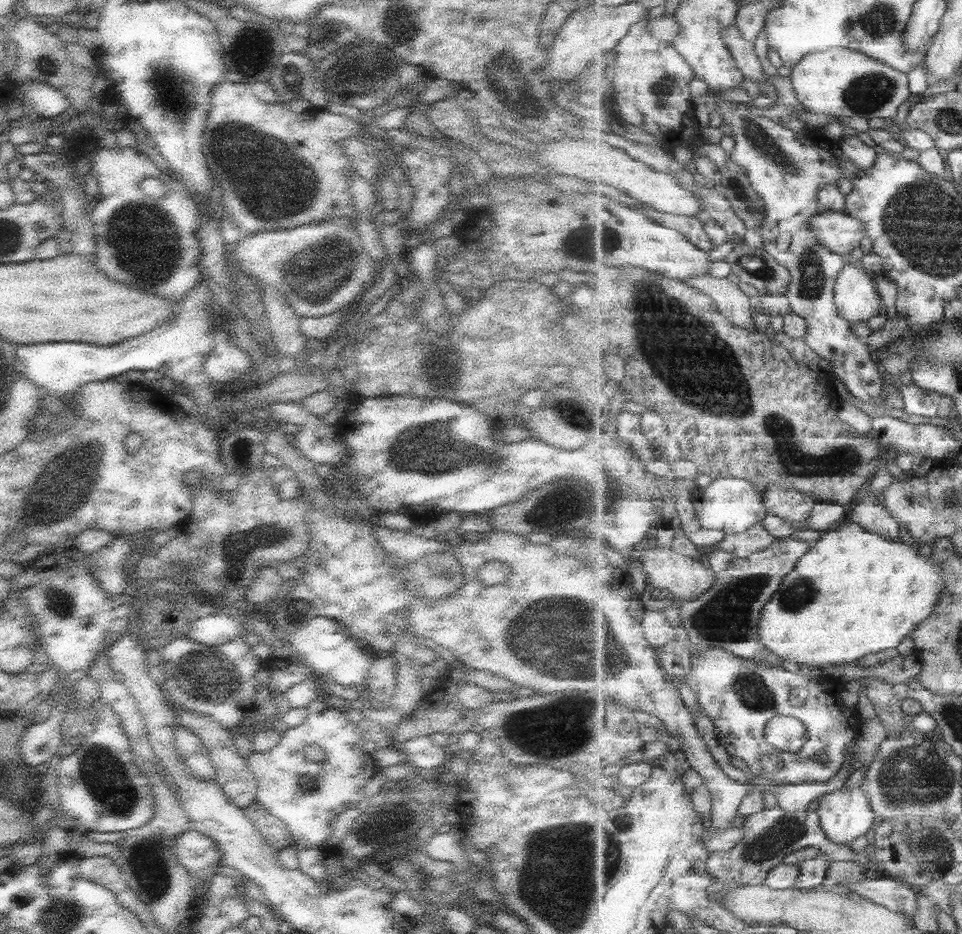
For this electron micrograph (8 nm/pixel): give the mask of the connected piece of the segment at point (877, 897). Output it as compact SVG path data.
M889 876L875 879L861 879L856 883L844 884L851 892L869 899L873 903L886 907L897 914L906 914L913 918L917 914L917 897L919 891L911 888L903 881L895 880Z

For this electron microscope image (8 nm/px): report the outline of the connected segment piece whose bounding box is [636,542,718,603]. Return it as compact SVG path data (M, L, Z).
M652 542L644 543L637 549L636 554L647 564L647 566L643 566L643 573L645 576L647 575L647 582L651 582L651 585L648 586L655 586L655 592L661 595L669 590L675 596L675 601L680 603L699 598L718 580L716 573L707 565L701 564L699 558L684 556L667 546L656 546Z

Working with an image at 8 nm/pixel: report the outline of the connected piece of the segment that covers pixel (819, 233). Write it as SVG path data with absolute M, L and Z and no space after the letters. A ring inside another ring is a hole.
M847 212L817 213L810 220L810 230L821 246L831 250L833 254L847 257L855 248L861 246L861 240L866 237L863 223Z

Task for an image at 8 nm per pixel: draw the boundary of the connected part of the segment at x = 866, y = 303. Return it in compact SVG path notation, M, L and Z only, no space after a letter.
M849 261L835 283L835 305L838 314L851 325L867 323L881 315L881 298L873 280Z

